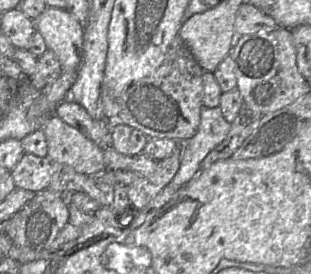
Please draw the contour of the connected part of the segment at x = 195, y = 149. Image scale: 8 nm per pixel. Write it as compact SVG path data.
M202 106L196 134L185 142L179 142L183 148L180 167L167 186L184 186L194 178L205 157L226 138L229 131L230 123L219 106Z

